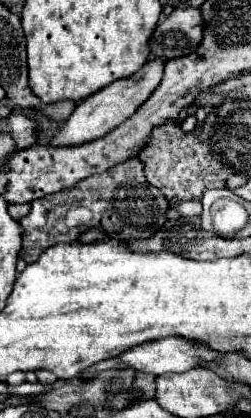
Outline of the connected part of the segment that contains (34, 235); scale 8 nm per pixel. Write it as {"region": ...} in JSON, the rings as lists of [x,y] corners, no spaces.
{"region":[[[137,156],[101,172],[85,178],[73,188],[61,190],[57,194],[49,194],[31,202],[31,212],[19,220],[23,228],[23,248],[21,258],[31,264],[35,262],[47,248],[59,242],[77,240],[79,230],[69,230],[65,226],[65,214],[75,206],[85,206],[91,210],[91,226],[101,226],[105,232],[117,232],[121,238],[149,238],[155,230],[165,224],[167,198],[145,180],[141,160]]]}

